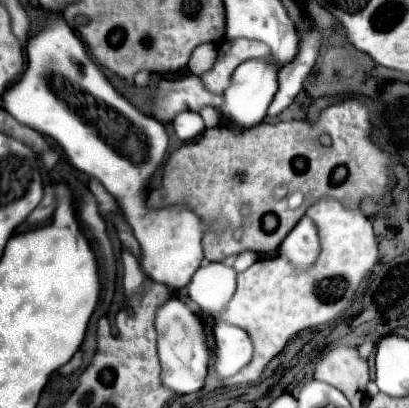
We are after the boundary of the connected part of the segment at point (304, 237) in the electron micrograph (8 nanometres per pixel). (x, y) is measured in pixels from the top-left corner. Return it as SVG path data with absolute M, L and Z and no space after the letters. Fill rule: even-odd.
M302 218L278 248L278 256L292 262L296 270L308 270L320 254L320 238L314 220Z

